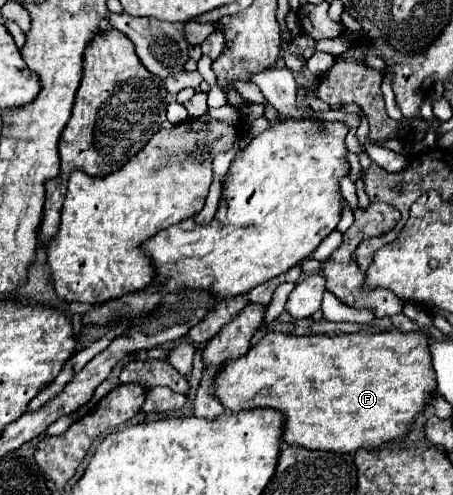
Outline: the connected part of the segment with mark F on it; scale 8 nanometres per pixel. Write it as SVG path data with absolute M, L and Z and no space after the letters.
M390 330L390 332L380 332L374 336L362 336L362 334L334 334L334 336L292 336L292 334L282 334L282 332L270 332L266 334L256 346L252 346L244 356L236 360L228 360L218 374L214 376L216 380L212 382L212 396L230 412L242 412L242 410L252 410L252 408L274 408L284 414L284 430L282 430L282 442L286 444L296 444L302 448L310 450L330 450L330 452L356 452L358 448L374 448L384 442L390 442L394 438L400 438L408 432L410 424L414 422L414 416L424 410L426 402L424 396L436 390L436 376L432 370L432 356L428 350L428 336L418 334L418 332L400 332L400 330Z

